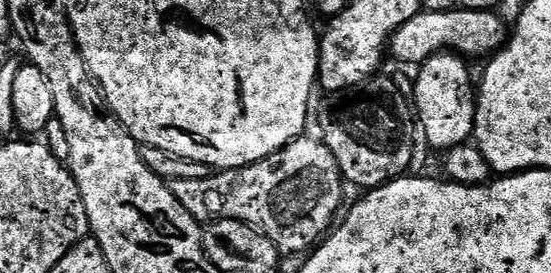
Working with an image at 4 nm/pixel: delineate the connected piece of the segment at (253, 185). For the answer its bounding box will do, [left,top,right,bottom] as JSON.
[172,137,343,255]

